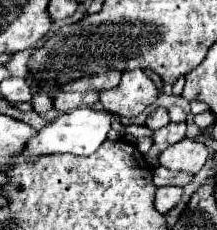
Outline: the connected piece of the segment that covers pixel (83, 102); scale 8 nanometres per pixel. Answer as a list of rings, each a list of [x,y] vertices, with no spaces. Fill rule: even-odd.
[[[56,92],[56,96],[52,98],[52,104],[54,104],[54,110],[58,110],[60,114],[62,112],[70,112],[74,108],[80,108],[80,106],[90,106],[98,102],[98,92]]]

